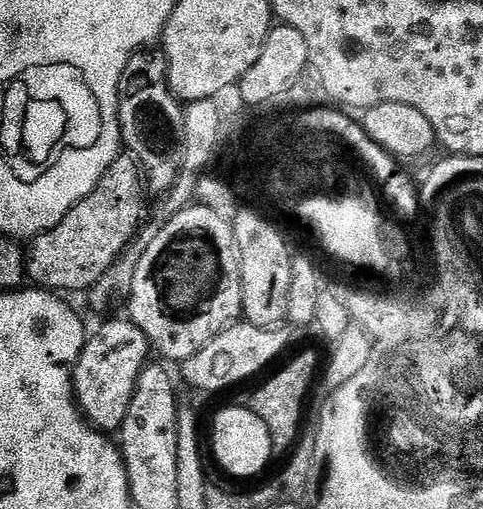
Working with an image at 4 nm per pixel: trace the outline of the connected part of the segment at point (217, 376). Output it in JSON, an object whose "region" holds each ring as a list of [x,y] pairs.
{"region":[[[235,322],[222,331],[208,346],[204,346],[192,358],[181,361],[182,376],[198,392],[222,392],[233,384],[242,384],[262,372],[286,348],[286,336],[282,330],[258,328],[249,322]]]}

